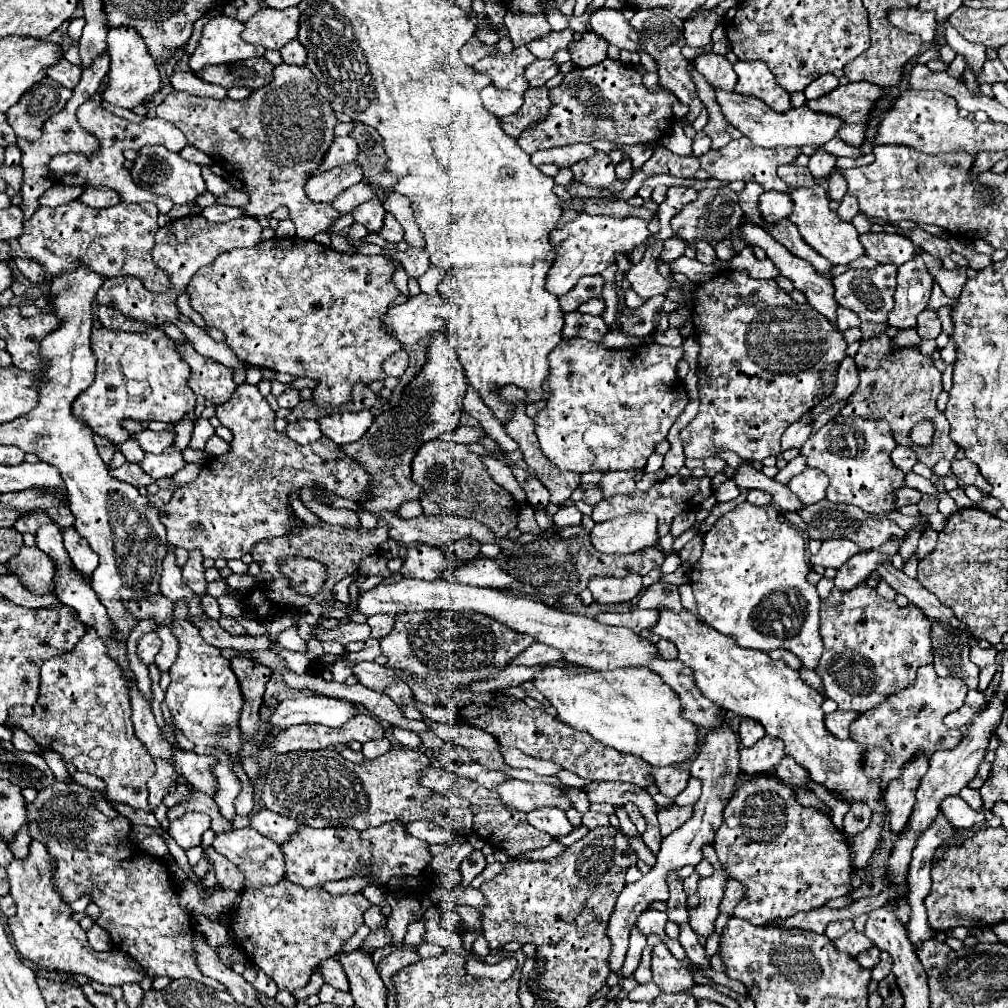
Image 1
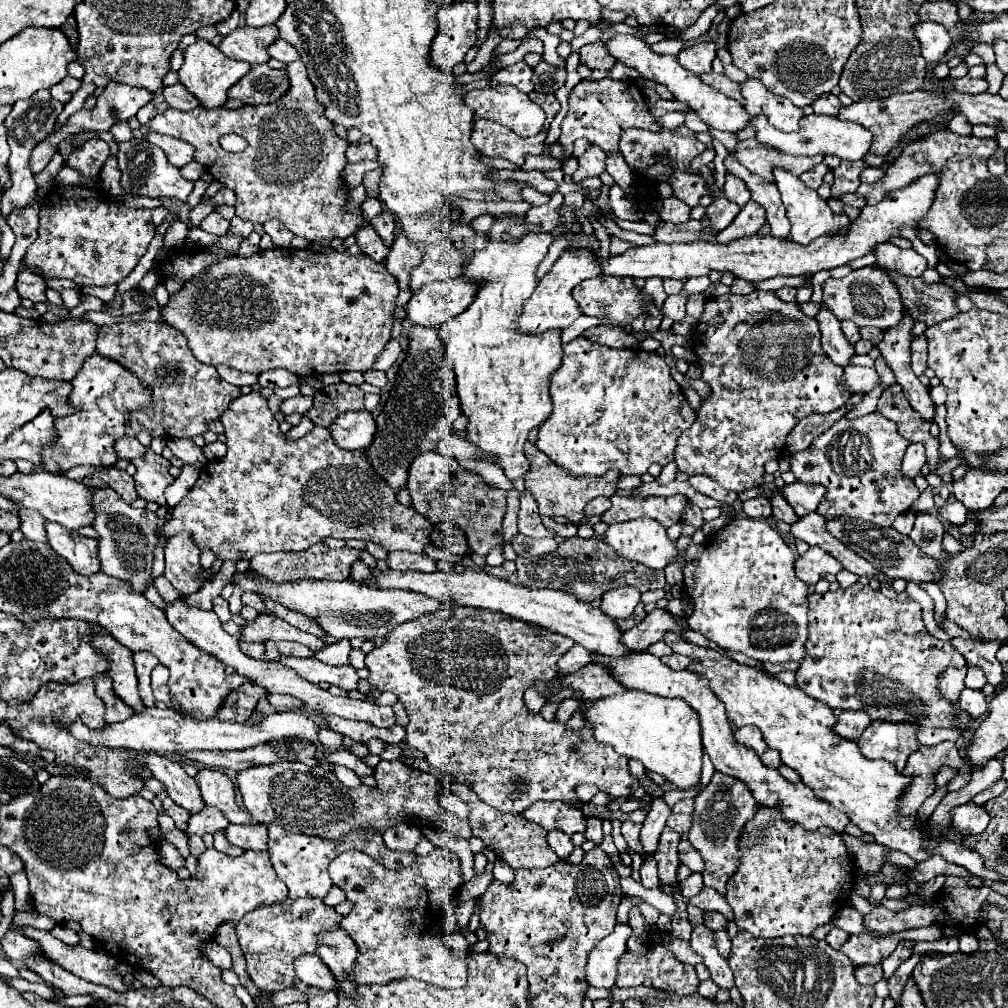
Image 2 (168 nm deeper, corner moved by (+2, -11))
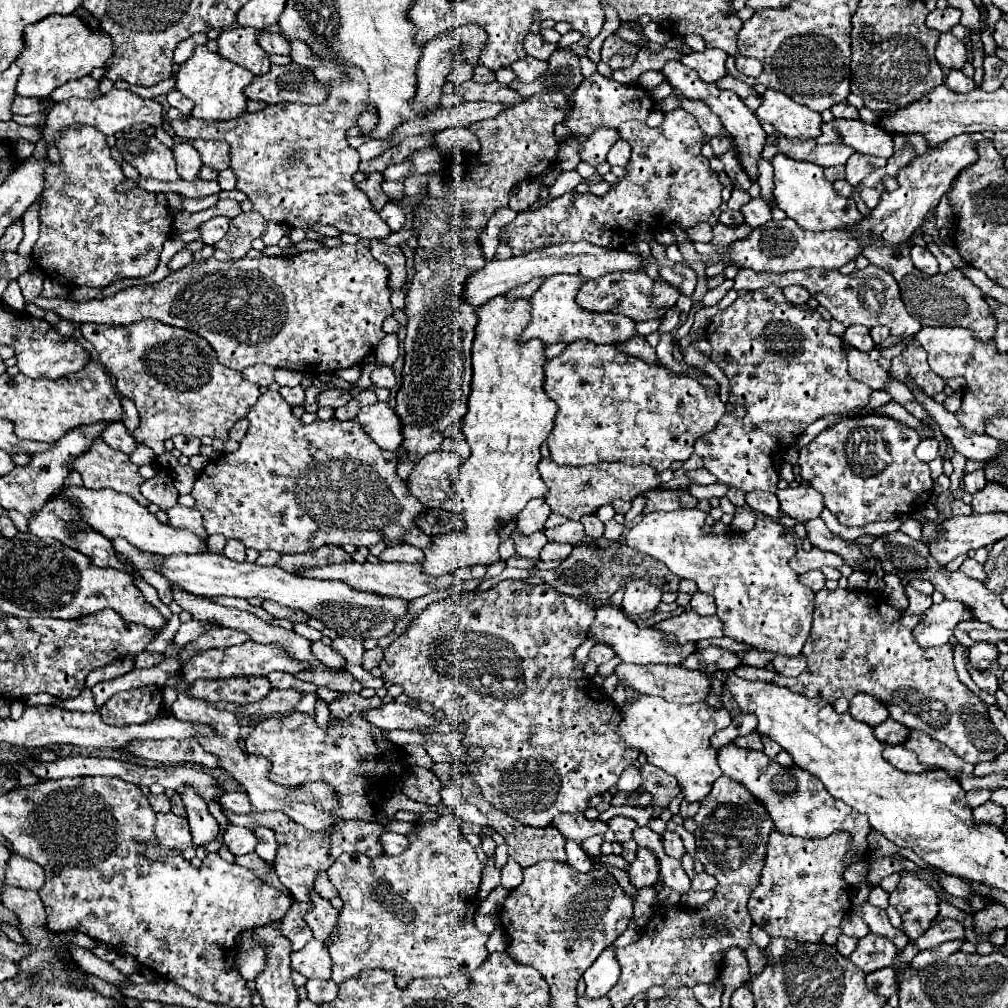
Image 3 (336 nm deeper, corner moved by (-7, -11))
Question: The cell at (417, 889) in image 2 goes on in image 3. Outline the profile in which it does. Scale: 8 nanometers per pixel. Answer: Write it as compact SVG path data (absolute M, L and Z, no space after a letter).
M444 814L432 824L416 824L416 830L406 836L410 842L420 842L420 850L410 848L398 856L382 854L376 858L366 854L340 854L328 868L328 878L344 902L336 930L326 944L332 958L332 980L336 984L358 976L362 970L382 968L394 972L402 986L416 978L474 972L490 956L486 950L488 934L474 926L482 864L474 848L462 836L460 824L460 816Z

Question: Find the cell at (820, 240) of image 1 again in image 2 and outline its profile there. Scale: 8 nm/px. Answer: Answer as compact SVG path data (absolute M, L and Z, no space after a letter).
M775 168L773 176L775 176L775 184L781 192L785 210L787 210L787 218L791 222L791 240L793 242L797 242L801 246L807 246L813 238L819 238L819 236L847 234L849 224L851 224L849 218L845 214L833 214L831 208L827 206L827 202L823 198L819 198L819 194L815 190L809 190L797 176L789 174L783 168Z

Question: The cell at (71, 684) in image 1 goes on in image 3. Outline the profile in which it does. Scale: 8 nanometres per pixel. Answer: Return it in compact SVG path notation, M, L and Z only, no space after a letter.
M84 688L76 700L62 702L62 708L68 708L68 710L80 710L80 712L94 712L94 710L98 710L96 704L94 704L94 696L92 696L90 688Z

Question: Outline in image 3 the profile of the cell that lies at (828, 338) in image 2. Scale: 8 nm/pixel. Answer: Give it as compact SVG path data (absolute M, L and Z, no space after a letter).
M848 348L846 356L848 356L848 370L856 380L868 384L872 390L886 390L886 384L892 380L888 370L884 370L866 352L856 352Z

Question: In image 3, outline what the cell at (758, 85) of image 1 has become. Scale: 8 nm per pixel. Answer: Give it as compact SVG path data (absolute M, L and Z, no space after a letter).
M776 90L764 92L762 104L756 110L756 116L760 120L768 120L786 138L810 140L820 136L820 126L822 126L820 112L814 112L808 106L796 104L792 98Z

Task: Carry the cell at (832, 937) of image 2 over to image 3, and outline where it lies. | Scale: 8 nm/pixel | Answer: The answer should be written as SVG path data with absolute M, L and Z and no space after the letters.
M844 934L838 936L836 948L838 948L838 952L840 952L842 956L850 956L850 954L856 950L856 946L858 946L858 940L856 940L856 938L850 938L850 936L844 936Z

